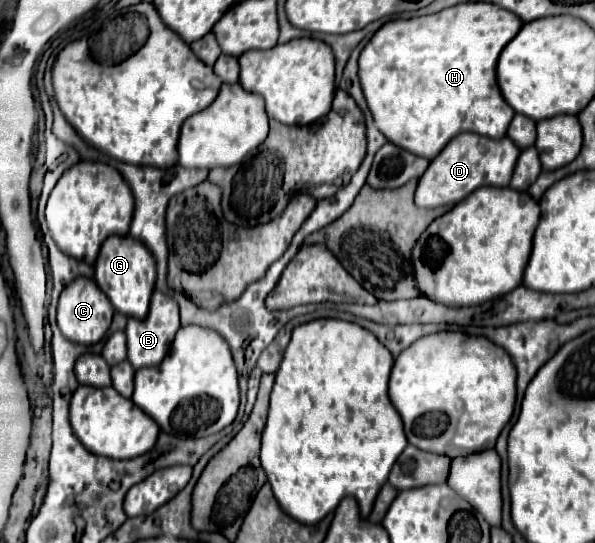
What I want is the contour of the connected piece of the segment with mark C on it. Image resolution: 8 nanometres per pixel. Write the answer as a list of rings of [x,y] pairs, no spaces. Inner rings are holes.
[[[79,276],[71,284],[67,284],[61,292],[59,306],[57,306],[57,324],[67,340],[73,340],[77,344],[95,344],[107,334],[113,314],[115,310],[109,304],[109,298],[105,296],[105,292],[97,288],[97,282],[91,278]]]

